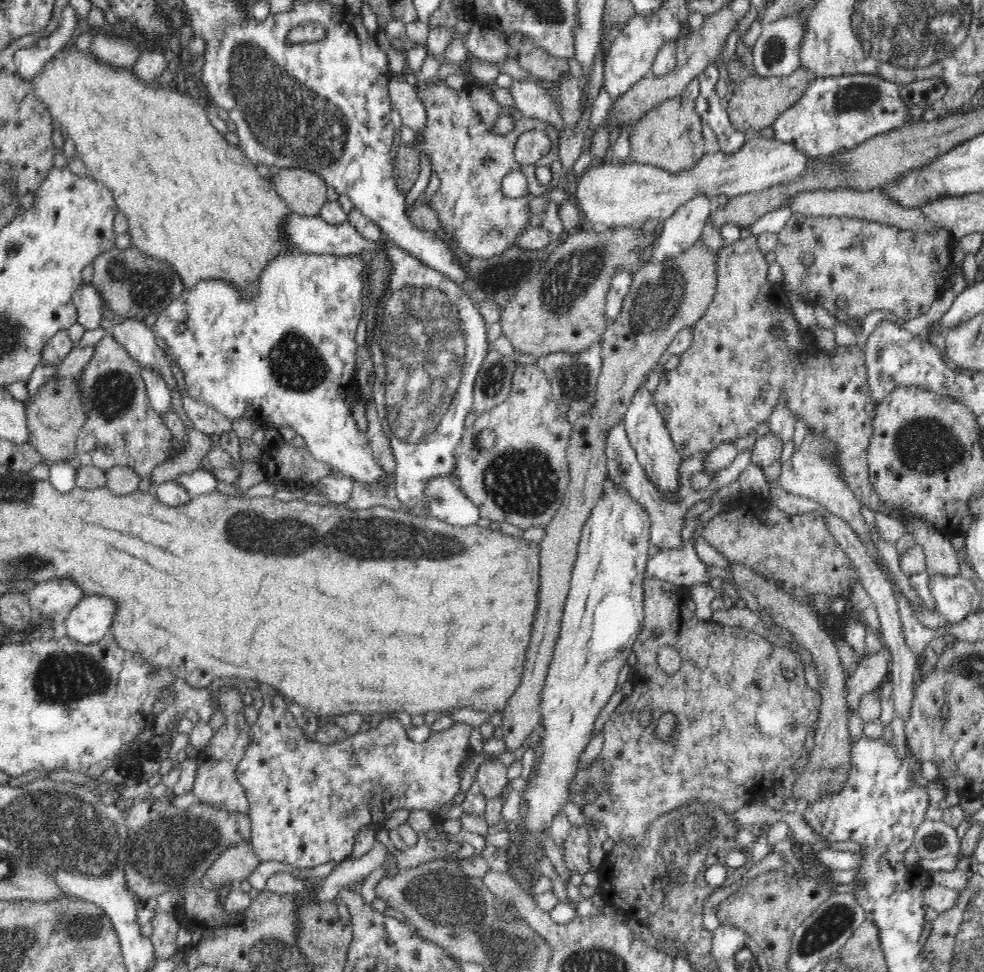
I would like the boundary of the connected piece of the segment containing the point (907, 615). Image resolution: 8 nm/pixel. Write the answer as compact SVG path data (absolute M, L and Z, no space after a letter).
M897 583L892 584L892 590L896 595L896 601L898 601L898 609L900 619L902 620L902 634L910 650L917 656L918 664L920 666L924 658L924 650L929 646L929 642L938 634L922 626L913 612L912 604L906 599L906 596L902 594L902 591L897 588Z

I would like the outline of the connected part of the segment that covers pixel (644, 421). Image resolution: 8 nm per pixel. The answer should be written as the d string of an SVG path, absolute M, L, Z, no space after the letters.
M641 386L635 393L631 406L622 421L625 424L625 431L632 448L636 451L636 458L642 465L648 481L655 484L664 499L668 498L668 494L672 494L672 492L681 492L680 470L683 456L678 454L676 445L664 424L664 419L658 413L652 392L648 392L645 387Z

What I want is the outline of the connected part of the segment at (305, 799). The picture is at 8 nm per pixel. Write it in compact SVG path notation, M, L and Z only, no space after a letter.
M282 693L263 695L263 706L259 710L260 714L258 719L260 722L264 720L264 724L274 724L270 728L276 728L274 732L270 730L270 734L262 734L260 738L260 744L262 746L256 746L258 742L250 742L247 746L246 756L243 756L238 762L235 775L238 782L244 787L249 802L249 818L251 819L251 843L254 848L255 854L258 856L260 863L263 862L281 862L282 864L288 864L294 868L300 868L300 870L306 870L306 868L316 868L316 866L322 866L328 862L341 863L348 859L352 855L356 837L360 834L362 828L369 826L373 830L380 831L382 824L387 822L390 814L396 810L409 810L418 811L426 810L428 812L438 810L443 804L450 802L460 792L460 777L458 777L458 768L462 759L465 758L468 751L470 751L468 738L470 738L470 730L472 725L467 723L455 722L450 728L443 729L440 732L432 733L426 740L416 740L406 736L406 729L398 719L384 719L380 718L378 724L368 732L357 732L356 736L351 736L349 740L342 743L337 742L334 745L325 745L315 741L308 735L303 733L303 730L298 726L298 723L294 720L294 716L288 709L288 704L284 699L285 696Z

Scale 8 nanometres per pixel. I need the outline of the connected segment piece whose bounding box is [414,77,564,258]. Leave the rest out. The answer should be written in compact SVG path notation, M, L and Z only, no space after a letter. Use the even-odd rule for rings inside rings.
M436 77L420 83L415 90L426 107L428 122L426 128L422 128L421 134L416 135L414 144L420 158L426 155L432 163L432 170L440 178L438 190L429 198L430 206L438 211L440 226L444 228L447 236L450 235L457 251L462 250L468 256L492 258L514 244L515 248L518 248L516 237L528 226L528 218L532 216L528 202L535 196L544 196L547 190L558 184L558 180L564 174L559 159L559 132L548 122L540 124L537 119L524 116L516 108L503 108L496 113L480 116L480 120L476 120L472 118L474 102L460 100L464 90L456 91L446 85L444 80L438 80ZM500 113L511 114L514 118L514 128L506 134L494 134L492 130ZM532 129L543 129L548 134L552 146L546 156L537 160L531 167L524 168L515 161L515 144L524 132ZM484 158L493 160L492 166L484 167ZM538 166L546 166L552 171L552 180L548 185L538 183L534 173ZM520 170L526 175L528 192L520 198L507 200L502 192L502 179L509 172Z

